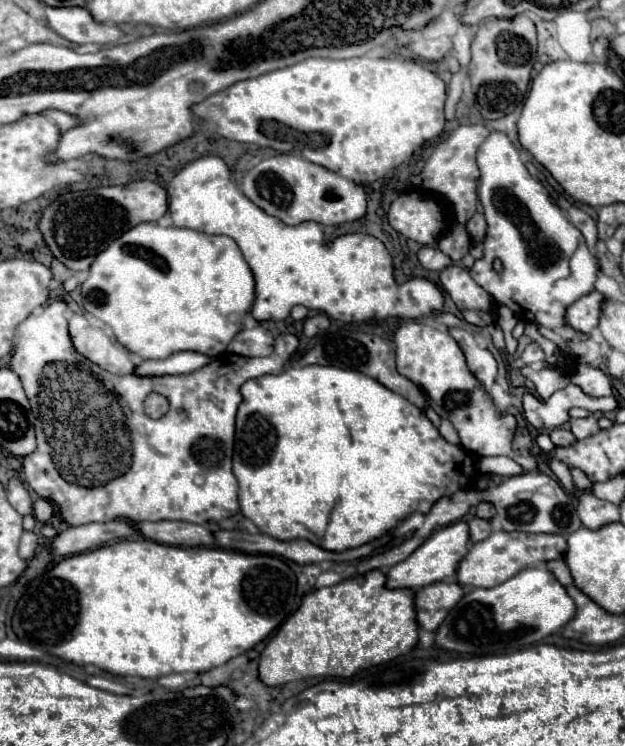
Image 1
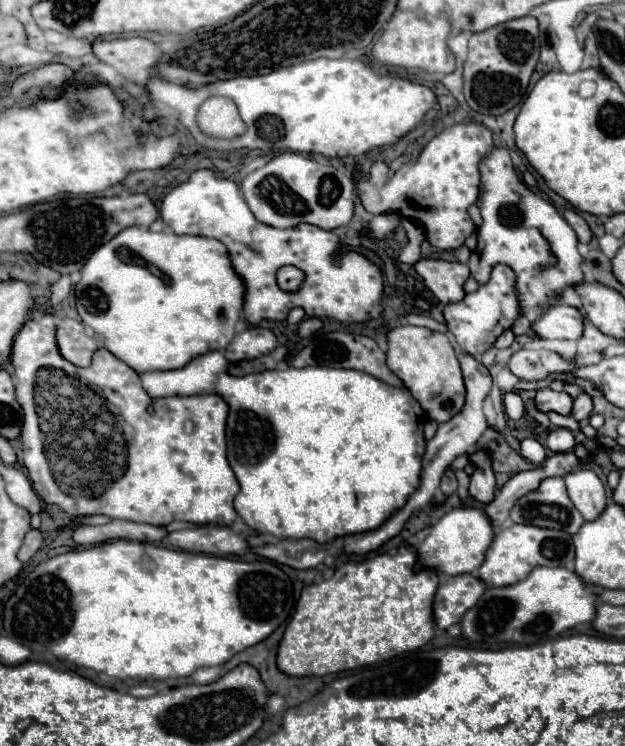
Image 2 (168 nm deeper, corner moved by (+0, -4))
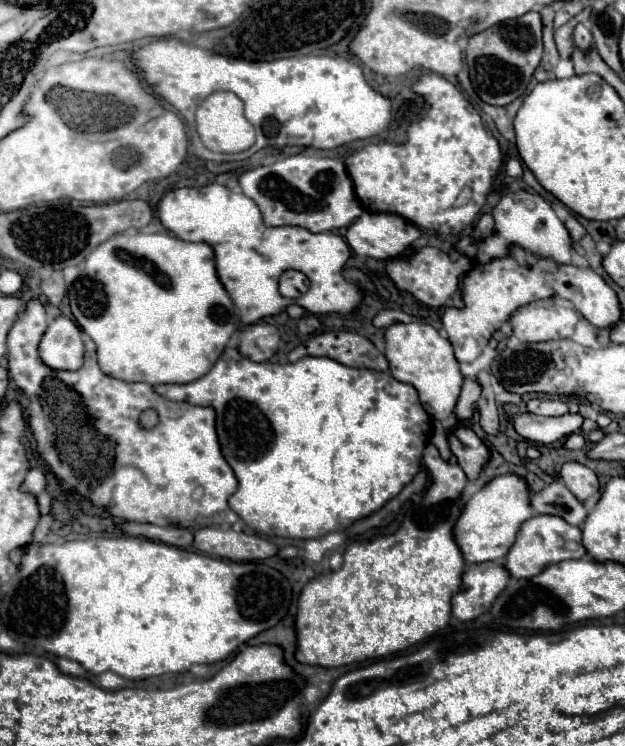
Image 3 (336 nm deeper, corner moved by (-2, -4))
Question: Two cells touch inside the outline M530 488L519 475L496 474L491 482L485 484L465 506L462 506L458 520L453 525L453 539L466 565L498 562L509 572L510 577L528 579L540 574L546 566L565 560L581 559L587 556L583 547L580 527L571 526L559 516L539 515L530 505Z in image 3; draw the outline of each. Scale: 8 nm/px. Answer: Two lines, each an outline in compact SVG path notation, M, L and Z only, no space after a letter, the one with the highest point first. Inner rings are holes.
M496 474L491 482L485 484L465 506L462 506L458 520L453 525L453 539L466 565L483 562L504 562L504 558L515 542L521 525L535 515L530 505L530 488L519 475Z
M536 513L521 525L515 542L507 551L501 564L509 572L510 577L528 579L540 574L546 566L565 560L581 559L587 556L583 547L580 527L571 526L559 516L539 515Z

